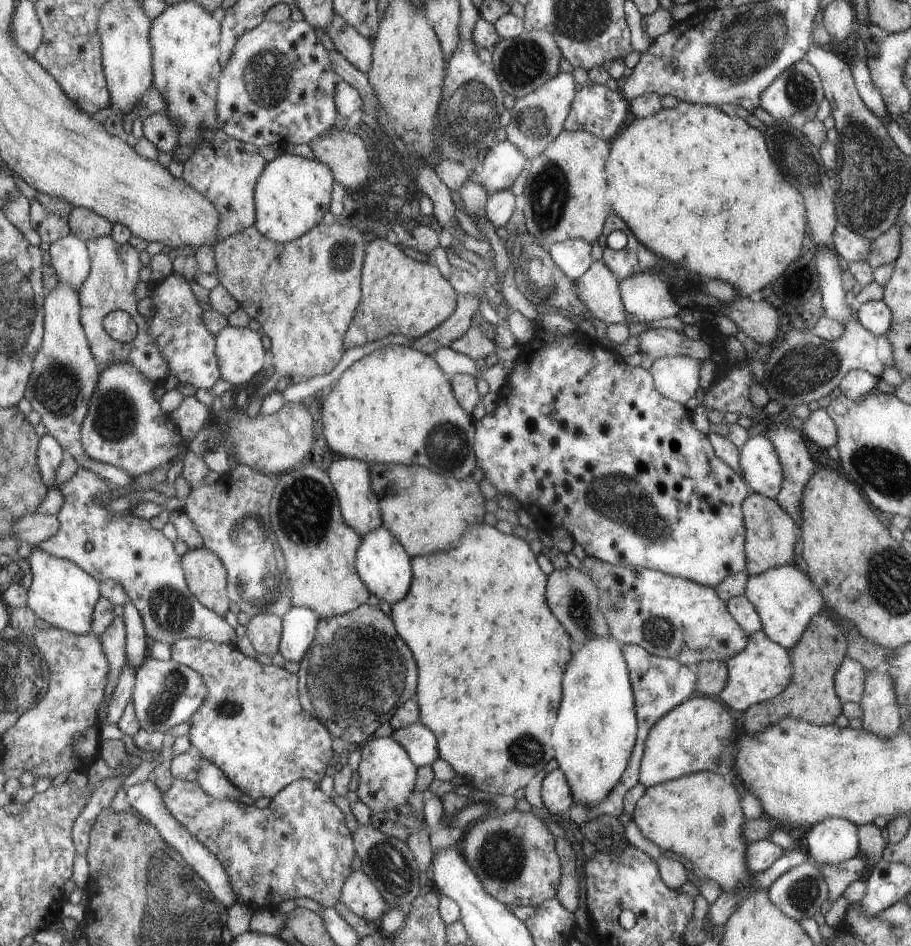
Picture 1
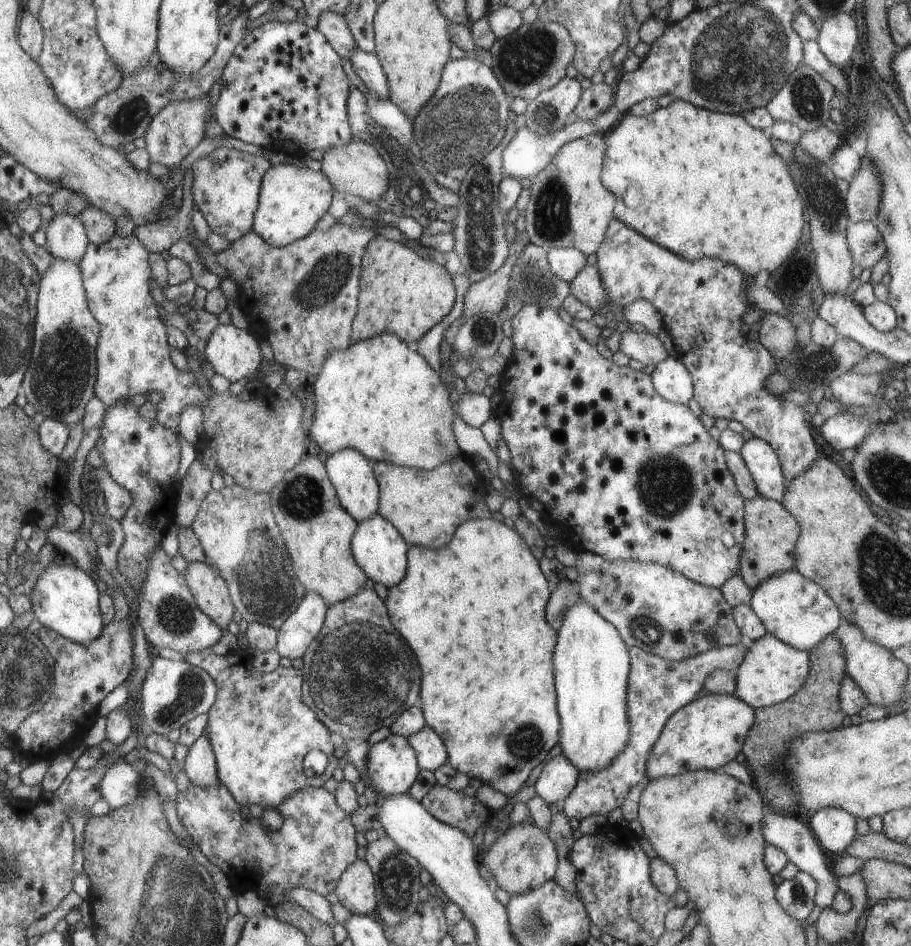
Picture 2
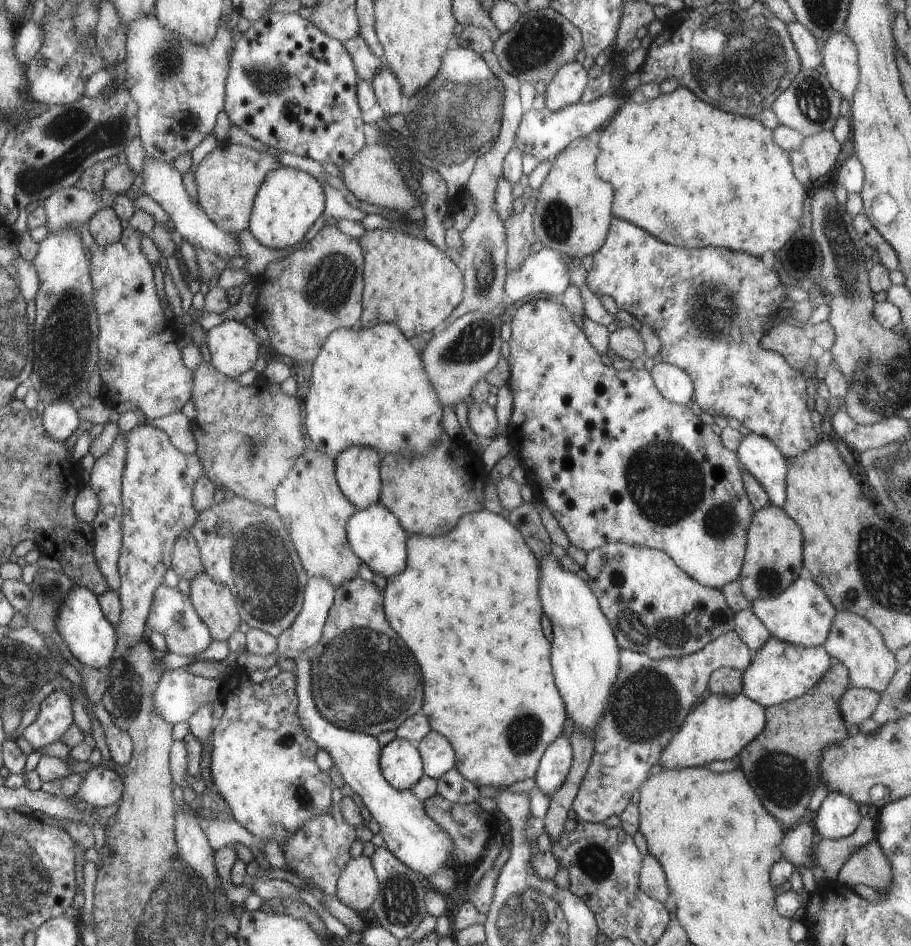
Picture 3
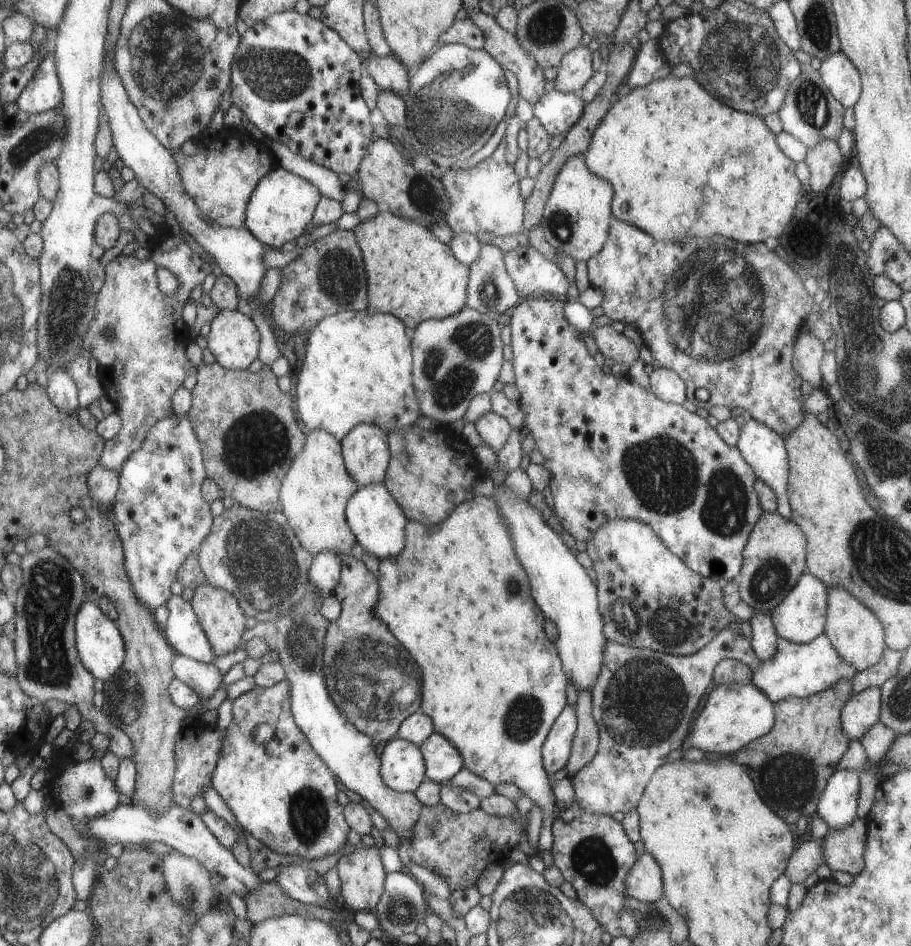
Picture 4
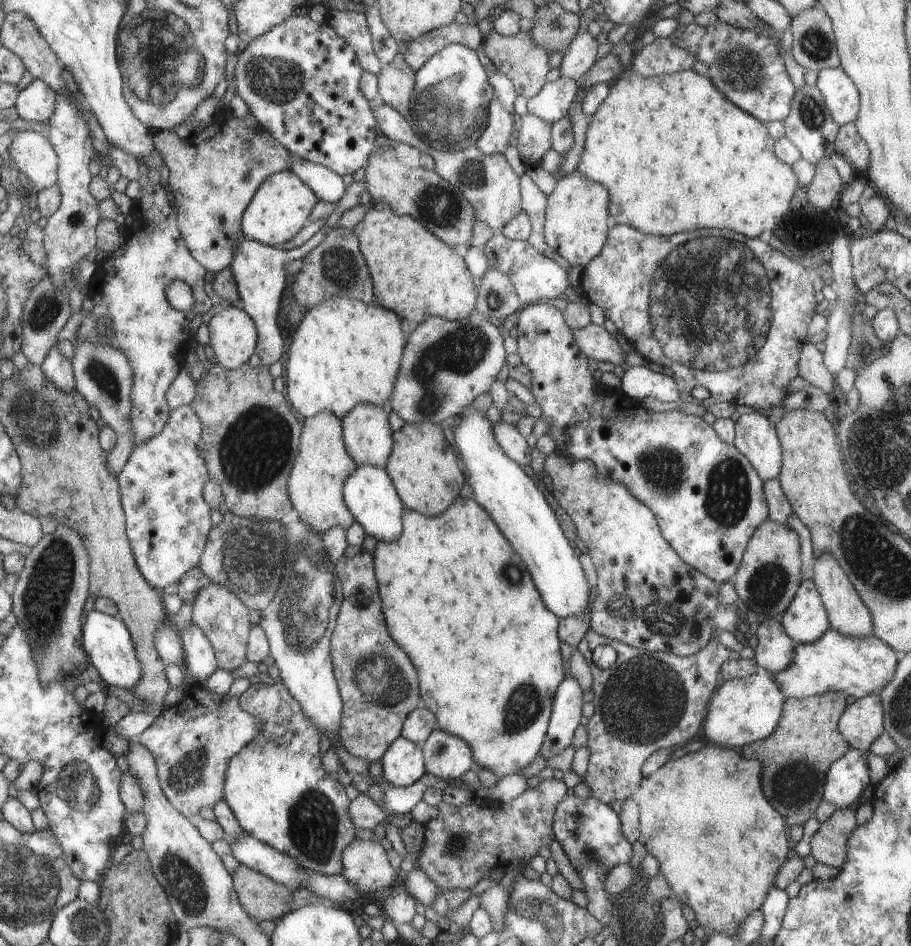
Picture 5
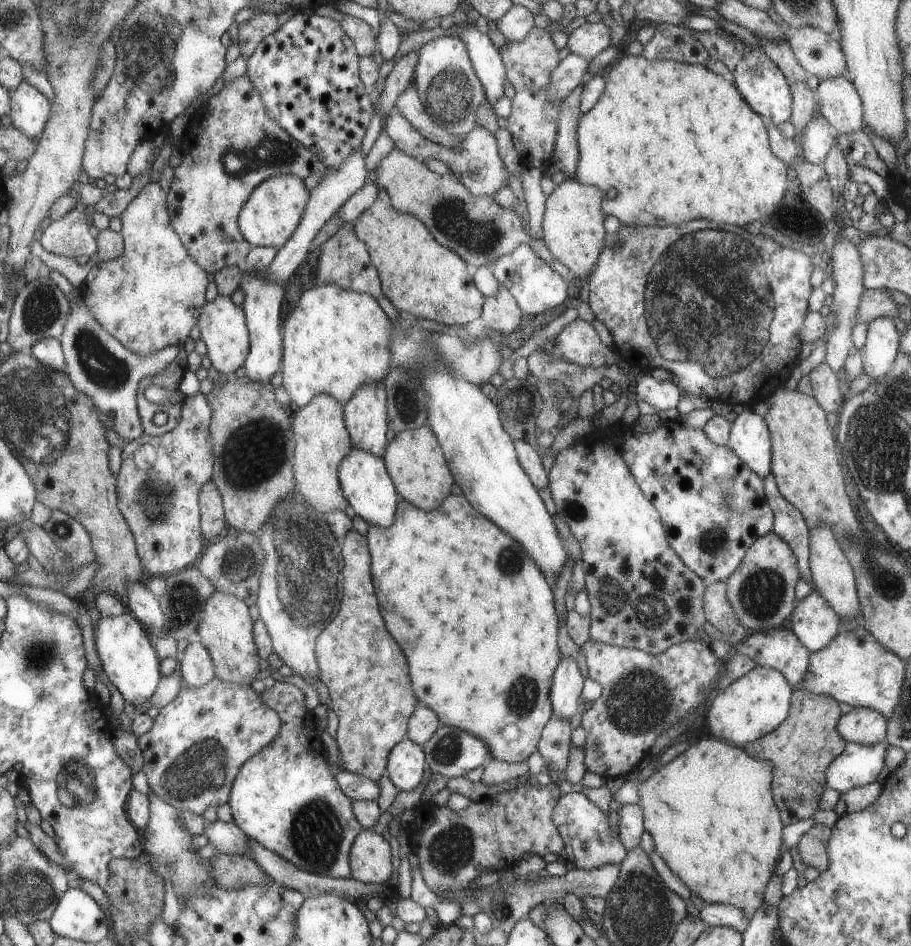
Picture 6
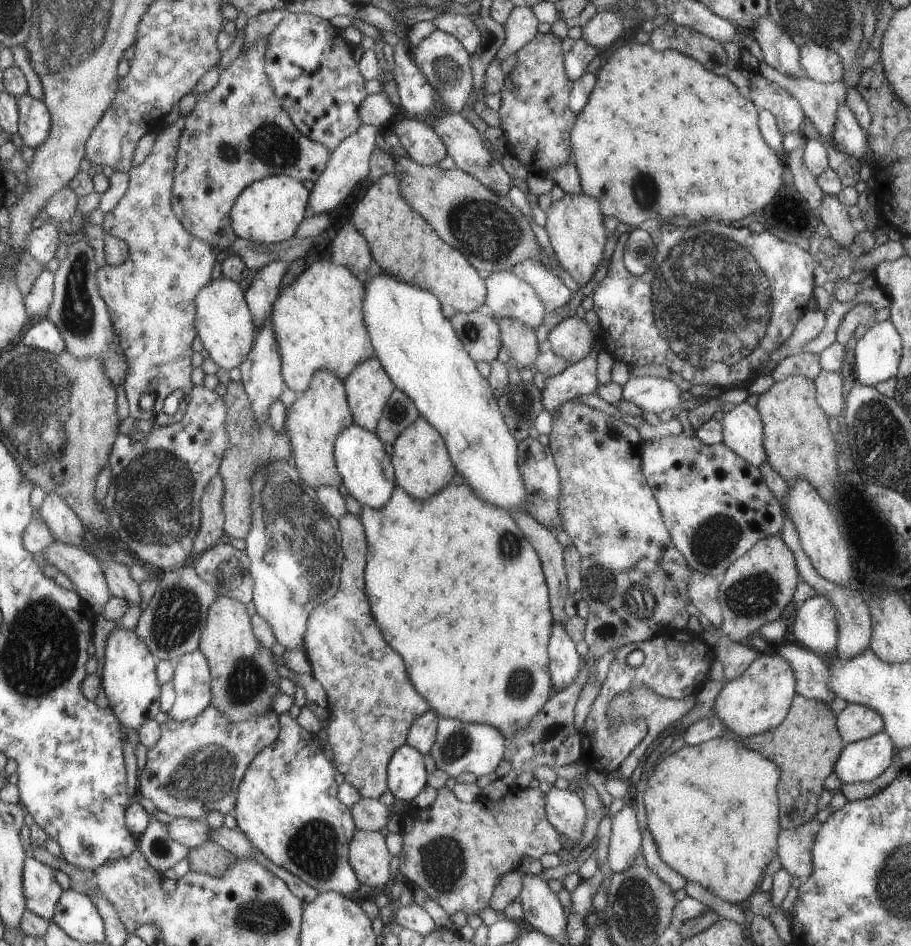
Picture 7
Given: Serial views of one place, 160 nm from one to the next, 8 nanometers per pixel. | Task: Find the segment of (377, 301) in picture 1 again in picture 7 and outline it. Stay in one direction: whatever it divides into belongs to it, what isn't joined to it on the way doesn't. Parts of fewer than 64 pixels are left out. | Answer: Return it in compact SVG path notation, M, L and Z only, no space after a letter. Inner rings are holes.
M389 173L376 180L366 191L353 212L353 222L369 241L379 270L410 285L435 295L443 316L451 318L459 313L483 309L486 288L470 261L445 244L438 233L401 196L399 180Z

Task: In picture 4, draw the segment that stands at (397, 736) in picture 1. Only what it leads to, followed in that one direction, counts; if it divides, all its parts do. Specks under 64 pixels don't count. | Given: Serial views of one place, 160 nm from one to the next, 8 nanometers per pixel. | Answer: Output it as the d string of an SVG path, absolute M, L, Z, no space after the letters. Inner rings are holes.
M433 732L424 743L418 746L422 758L426 761L426 776L432 782L449 780L463 767L459 750L447 740Z

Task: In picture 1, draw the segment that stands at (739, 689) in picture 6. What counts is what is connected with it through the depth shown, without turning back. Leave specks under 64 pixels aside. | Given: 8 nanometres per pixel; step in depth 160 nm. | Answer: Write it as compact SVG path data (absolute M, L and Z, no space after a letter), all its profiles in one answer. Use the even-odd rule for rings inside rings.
M691 696L651 728L638 769L638 783L647 788L699 771L730 777L738 751L738 730L738 715L717 698Z

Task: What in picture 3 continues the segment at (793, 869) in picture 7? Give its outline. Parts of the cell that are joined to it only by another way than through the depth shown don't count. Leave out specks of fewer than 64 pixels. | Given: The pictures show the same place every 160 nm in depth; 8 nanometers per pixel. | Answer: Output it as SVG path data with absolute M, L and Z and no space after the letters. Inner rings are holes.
M867 842L849 854L841 864L835 883L849 888L862 884L876 892L887 888L891 884L891 868L878 844Z

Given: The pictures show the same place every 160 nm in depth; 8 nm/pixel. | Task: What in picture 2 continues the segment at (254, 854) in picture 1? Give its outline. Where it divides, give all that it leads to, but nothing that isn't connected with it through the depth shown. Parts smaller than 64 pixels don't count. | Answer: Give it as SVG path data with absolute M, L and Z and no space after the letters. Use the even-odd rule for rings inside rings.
M222 784L209 788L193 785L179 794L177 804L178 817L189 837L198 844L198 849L208 860L229 877L236 896L247 894L247 890L257 890L256 896L265 898L265 902L271 904L272 894L285 895L289 888L295 886L303 886L327 896L329 892L335 893L338 890L343 872L357 861L357 828L352 814L339 805L336 794L329 792L327 788L309 788L305 792L297 792L295 796L289 796L289 800L277 808L284 819L277 832L267 832L260 817L245 818L241 814L241 806L230 789Z

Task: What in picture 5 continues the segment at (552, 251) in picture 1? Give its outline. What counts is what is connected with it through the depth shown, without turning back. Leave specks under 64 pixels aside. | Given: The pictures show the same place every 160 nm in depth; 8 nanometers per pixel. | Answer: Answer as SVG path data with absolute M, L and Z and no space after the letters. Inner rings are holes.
M496 232L480 251L485 255L489 267L509 277L518 299L524 305L551 300L559 296L569 284L564 267L559 266L555 259L544 257L527 241L508 239L501 232Z

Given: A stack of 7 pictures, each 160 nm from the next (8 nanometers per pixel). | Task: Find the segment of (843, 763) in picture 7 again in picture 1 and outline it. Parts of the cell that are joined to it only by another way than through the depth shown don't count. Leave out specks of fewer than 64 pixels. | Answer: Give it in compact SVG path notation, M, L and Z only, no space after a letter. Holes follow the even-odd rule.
M831 817L813 824L802 842L809 859L823 864L839 864L859 852L858 829L843 818Z

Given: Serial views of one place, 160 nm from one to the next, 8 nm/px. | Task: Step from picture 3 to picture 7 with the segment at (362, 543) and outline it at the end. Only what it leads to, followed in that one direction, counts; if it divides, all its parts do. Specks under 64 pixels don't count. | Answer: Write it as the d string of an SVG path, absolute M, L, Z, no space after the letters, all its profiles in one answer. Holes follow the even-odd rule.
M353 424L339 435L335 454L344 486L357 502L364 508L385 508L394 490L394 466L390 463L390 456L385 452L383 441L377 433Z

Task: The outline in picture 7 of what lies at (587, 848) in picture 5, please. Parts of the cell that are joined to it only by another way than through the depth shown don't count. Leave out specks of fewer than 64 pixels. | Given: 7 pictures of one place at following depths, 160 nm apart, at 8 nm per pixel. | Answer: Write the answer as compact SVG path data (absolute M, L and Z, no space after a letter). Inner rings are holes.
M553 786L546 793L546 816L556 828L563 833L570 847L581 840L583 822L585 822L585 806L577 794L571 794L571 789L557 790Z

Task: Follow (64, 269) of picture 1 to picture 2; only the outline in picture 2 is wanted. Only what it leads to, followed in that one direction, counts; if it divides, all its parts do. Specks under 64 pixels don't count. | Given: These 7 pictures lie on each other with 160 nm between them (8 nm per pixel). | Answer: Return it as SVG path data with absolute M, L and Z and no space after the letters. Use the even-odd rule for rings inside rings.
M57 214L46 229L45 249L57 259L81 265L91 244L85 222L78 214Z

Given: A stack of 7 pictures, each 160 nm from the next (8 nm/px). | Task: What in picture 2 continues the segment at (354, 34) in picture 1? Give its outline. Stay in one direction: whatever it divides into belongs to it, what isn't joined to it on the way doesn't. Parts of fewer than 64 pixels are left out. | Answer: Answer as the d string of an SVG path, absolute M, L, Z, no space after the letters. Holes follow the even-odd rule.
M357 47L351 54L352 67L361 78L365 86L375 92L379 98L389 98L389 86L387 86L387 72L383 68L382 61L376 53L365 52Z

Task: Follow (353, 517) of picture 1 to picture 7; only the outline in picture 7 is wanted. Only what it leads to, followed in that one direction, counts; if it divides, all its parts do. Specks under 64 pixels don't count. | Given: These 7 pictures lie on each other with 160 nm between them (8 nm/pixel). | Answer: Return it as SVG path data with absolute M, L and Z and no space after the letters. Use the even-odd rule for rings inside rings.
M377 356L355 368L346 380L355 424L375 433L394 387L393 381L387 376L387 369Z

